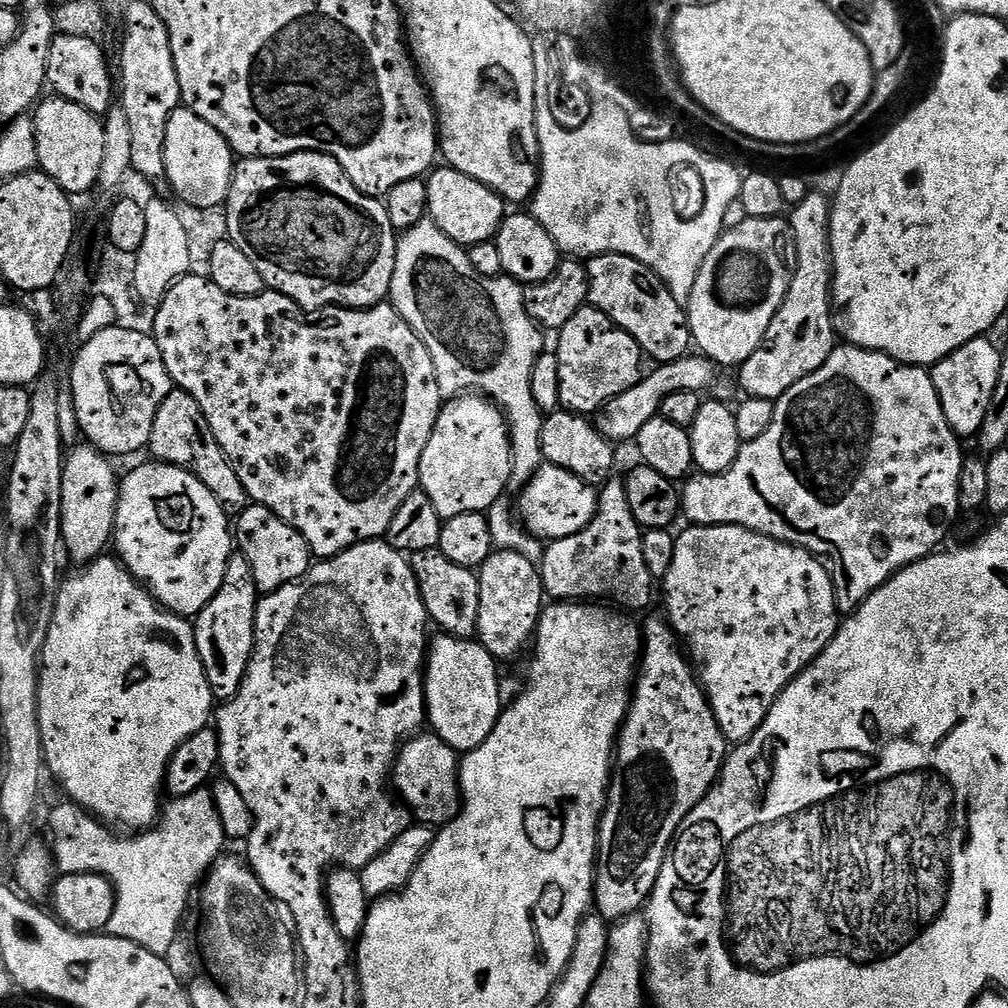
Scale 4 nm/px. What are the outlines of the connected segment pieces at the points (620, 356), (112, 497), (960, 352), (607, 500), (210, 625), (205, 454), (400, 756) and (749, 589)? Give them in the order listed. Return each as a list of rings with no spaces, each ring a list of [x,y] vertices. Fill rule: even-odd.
[[[585,306],[566,322],[566,326],[559,329],[560,341],[554,345],[558,358],[558,394],[560,395],[560,408],[577,414],[595,414],[618,394],[630,390],[641,378],[640,360],[642,353],[638,342],[626,334],[626,330],[618,327],[613,320],[606,318],[598,309]]]
[[[80,442],[67,453],[62,474],[62,506],[60,507],[60,538],[63,551],[76,566],[87,566],[105,555],[114,540],[116,511],[120,497],[120,480],[112,469],[113,461],[87,442]]]
[[[988,338],[966,342],[966,346],[958,346],[958,350],[931,365],[934,390],[938,390],[938,402],[942,402],[942,414],[946,414],[946,422],[957,436],[979,437],[982,422],[986,422],[990,402],[994,398],[994,390],[998,387],[1001,370],[1001,349],[996,349]]]
[[[609,479],[599,489],[596,513],[586,527],[570,538],[551,541],[543,549],[538,567],[545,597],[556,602],[599,602],[629,613],[640,612],[651,602],[654,581],[642,558],[644,532],[630,514],[624,480],[616,479]]]
[[[239,554],[228,559],[222,586],[214,598],[194,618],[196,649],[204,667],[212,695],[217,701],[233,700],[244,681],[252,647],[256,645],[256,602],[258,593],[250,562]]]
[[[173,387],[170,394],[158,406],[158,414],[154,414],[154,430],[150,430],[150,442],[147,451],[152,452],[151,459],[162,464],[173,464],[175,468],[186,470],[218,498],[229,514],[239,514],[248,507],[250,501],[242,486],[242,478],[234,470],[234,466],[226,458],[222,446],[218,446],[218,438],[214,438],[214,430],[210,430],[210,422],[206,422],[206,414],[202,414],[202,406],[190,398],[178,387]]]
[[[417,734],[401,744],[396,754],[396,763],[392,766],[390,780],[403,807],[421,825],[443,826],[450,823],[460,812],[460,760],[457,752],[446,746],[442,738],[434,734],[424,735]]]
[[[729,524],[688,526],[684,533],[676,536],[674,562],[670,562],[670,570],[664,575],[662,587],[664,587],[664,608],[668,611],[666,619],[672,625],[672,631],[682,641],[699,679],[700,687],[708,695],[708,704],[714,710],[714,718],[722,730],[724,739],[732,746],[744,743],[756,733],[758,726],[762,726],[766,714],[770,714],[782,690],[786,690],[786,686],[795,676],[805,672],[819,658],[829,642],[836,637],[836,630],[842,623],[841,613],[836,606],[836,588],[832,585],[832,575],[828,572],[828,565],[820,557],[812,555],[805,548],[763,536],[742,526]]]

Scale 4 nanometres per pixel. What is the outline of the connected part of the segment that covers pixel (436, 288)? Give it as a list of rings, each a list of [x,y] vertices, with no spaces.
[[[425,218],[419,220],[412,228],[406,229],[399,239],[397,239],[396,265],[394,266],[390,303],[392,307],[398,310],[400,317],[411,326],[414,334],[418,334],[418,338],[422,338],[426,350],[430,350],[430,358],[434,358],[434,370],[438,378],[441,397],[455,398],[461,394],[476,393],[491,400],[504,413],[508,421],[508,431],[512,437],[512,479],[517,485],[527,485],[528,479],[537,472],[542,463],[540,454],[540,431],[544,425],[544,416],[534,402],[534,394],[530,394],[530,374],[534,374],[534,362],[538,362],[540,353],[545,351],[546,344],[544,344],[545,333],[542,331],[540,325],[535,324],[524,309],[524,288],[517,284],[510,276],[503,275],[499,280],[482,278],[478,274],[478,270],[474,270],[474,266],[470,266],[470,258],[468,257],[467,251],[461,245],[455,244],[449,236],[442,234],[442,230],[431,218]]]

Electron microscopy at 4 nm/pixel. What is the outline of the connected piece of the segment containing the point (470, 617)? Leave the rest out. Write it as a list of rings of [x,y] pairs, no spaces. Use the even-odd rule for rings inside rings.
[[[439,548],[411,553],[410,563],[418,582],[418,590],[422,594],[422,602],[428,611],[429,621],[435,627],[437,624],[441,633],[463,640],[473,639],[478,626],[479,575],[471,568],[454,566],[454,562],[450,562],[450,558],[446,558],[446,554],[442,554]]]

